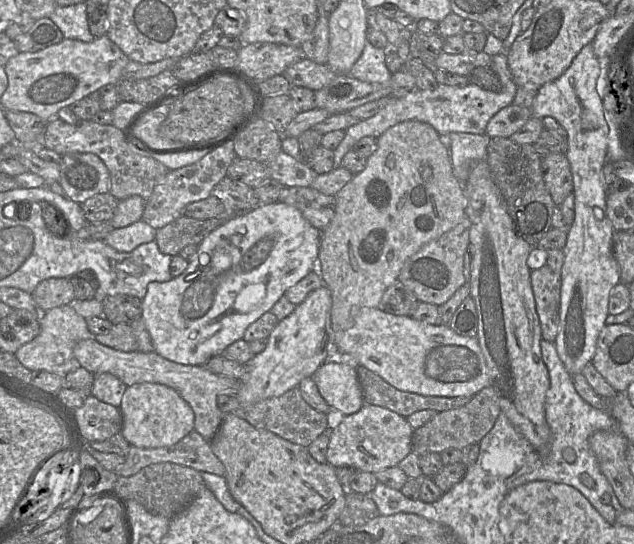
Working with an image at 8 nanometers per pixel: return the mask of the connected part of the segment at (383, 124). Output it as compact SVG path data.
M488 33L484 52L492 57L490 67L501 80L502 89L500 92L488 91L469 83L463 87L439 84L432 90L414 89L391 95L388 98L388 103L374 116L361 120L345 130L343 140L334 150L334 168L341 167L344 155L353 149L354 144L362 137L378 138L388 128L403 121L417 120L428 123L442 137L453 132L484 134L490 119L501 109L512 104L518 88L508 66L507 54L504 54L503 51L503 41Z

